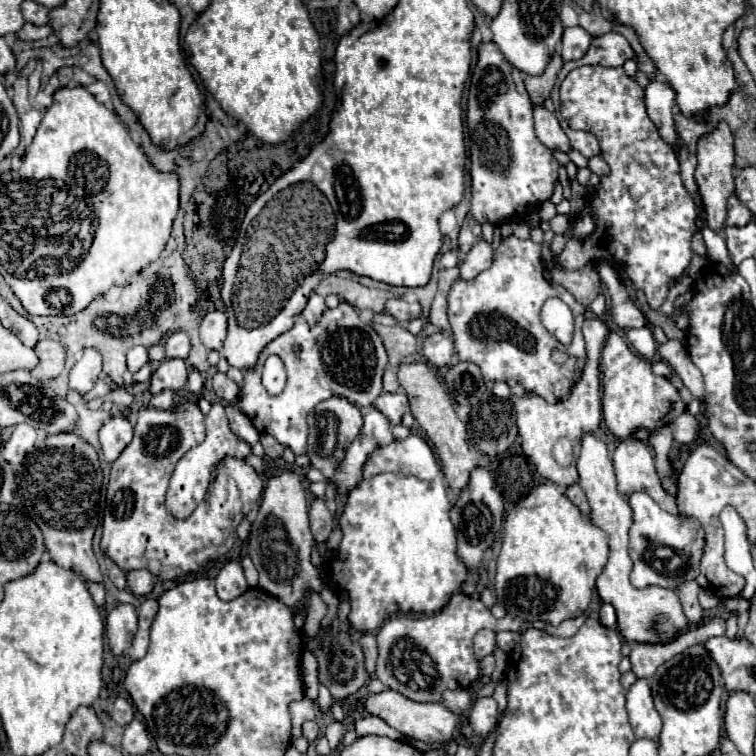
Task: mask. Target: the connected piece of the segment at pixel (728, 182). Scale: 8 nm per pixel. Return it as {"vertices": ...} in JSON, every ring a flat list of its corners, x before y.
{"vertices":[[717,126,715,132,707,134,705,138,701,138,699,146,697,146,697,170,695,170,695,180,699,184,699,192,703,198,703,206,705,206,705,222,713,232,721,232,725,228,725,220,727,220,727,198,731,194,735,194,735,184,733,184,733,136,729,134,727,126]]}

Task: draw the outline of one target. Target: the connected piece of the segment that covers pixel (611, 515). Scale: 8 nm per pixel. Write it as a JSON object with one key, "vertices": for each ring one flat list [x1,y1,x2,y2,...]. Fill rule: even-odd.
{"vertices":[[585,434,581,442,581,454,577,460,579,486,585,490,591,504,591,522,607,534,609,540,609,562,603,574,597,578,597,592,603,602,611,604,617,614,617,628,629,644,665,644,675,640,679,634,689,630,689,620,681,610,679,596,669,588,647,586,633,588,631,584,631,556,629,556,629,528,633,522,633,510,621,494,617,494,617,482,613,464,607,452,607,444,595,434]]}

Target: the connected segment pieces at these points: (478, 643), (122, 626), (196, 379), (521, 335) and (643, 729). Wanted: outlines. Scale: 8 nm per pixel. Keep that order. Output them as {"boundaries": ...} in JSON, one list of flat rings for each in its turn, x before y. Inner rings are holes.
{"boundaries":[[[479,630,475,634,475,656,477,660,485,658,487,654,493,654,493,648,495,648,495,632,491,630]],[[117,604,107,616,107,642,113,654,121,656,137,632,137,608,133,604]],[[197,370,189,372,189,382,187,382,187,390,193,394,199,394,203,388,203,376]],[[509,236,501,242,501,246,495,250,493,266,489,270,481,272,473,282,457,280,449,292,449,322,451,322,453,336,455,336,457,358,463,362,477,364,489,390,497,382,497,374,503,374,503,380,509,386,521,384,527,392,535,392,537,396,545,398,547,402,561,402,565,396,569,396,571,388,581,378,581,372,585,366,587,352,585,352,585,340,581,334,583,320,585,320,585,306,581,306,563,286,553,286,551,280,547,278,547,268,543,266,543,260,541,260,541,244,535,244,533,240,519,240,515,236],[547,298,561,298,575,316,575,336,569,346,563,346,541,324,539,312],[555,348,565,352,569,356,569,360,563,364,553,362,551,354]],[[637,680,627,692,627,716,635,738,657,740,661,732,661,716,657,714,647,680]]]}

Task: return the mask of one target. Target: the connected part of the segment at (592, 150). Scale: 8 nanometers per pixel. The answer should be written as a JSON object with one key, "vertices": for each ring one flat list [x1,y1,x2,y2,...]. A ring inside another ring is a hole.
{"vertices":[[557,114,557,118,559,118,559,124,561,124,561,128,565,130,565,134,569,136,571,146,573,146,575,150,579,150,585,158,593,158,593,156,601,154,599,142,597,142,597,138,595,138,591,132,577,132,577,130,571,130,569,124,567,124,567,120,565,120,561,114]]}

